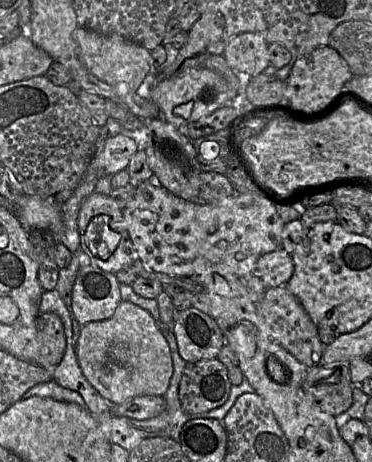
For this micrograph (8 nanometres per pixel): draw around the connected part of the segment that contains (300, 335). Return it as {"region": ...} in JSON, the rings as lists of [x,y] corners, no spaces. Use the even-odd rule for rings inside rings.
{"region":[[[287,286],[267,289],[263,298],[258,302],[257,309],[267,325],[268,335],[272,340],[307,367],[319,366],[325,346],[319,339],[318,327]]]}

